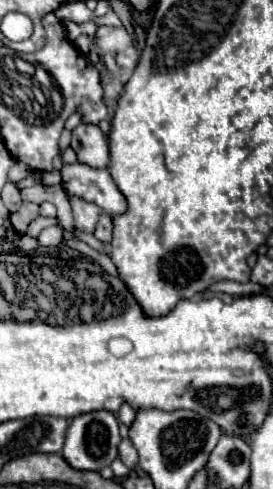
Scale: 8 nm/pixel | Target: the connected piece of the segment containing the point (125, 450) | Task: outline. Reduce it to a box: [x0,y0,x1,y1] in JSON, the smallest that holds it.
[118,438,138,468]

